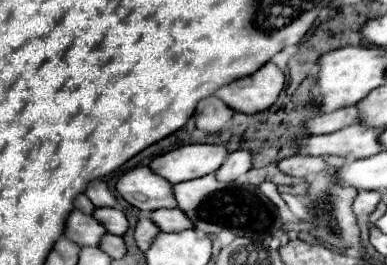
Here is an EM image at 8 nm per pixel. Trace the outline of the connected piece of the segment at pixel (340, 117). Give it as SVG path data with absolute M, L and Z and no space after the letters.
M348 107L348 109L340 109L328 115L318 115L306 121L306 133L308 135L320 135L320 133L332 133L338 129L344 129L348 125L358 123L358 111L356 107Z

